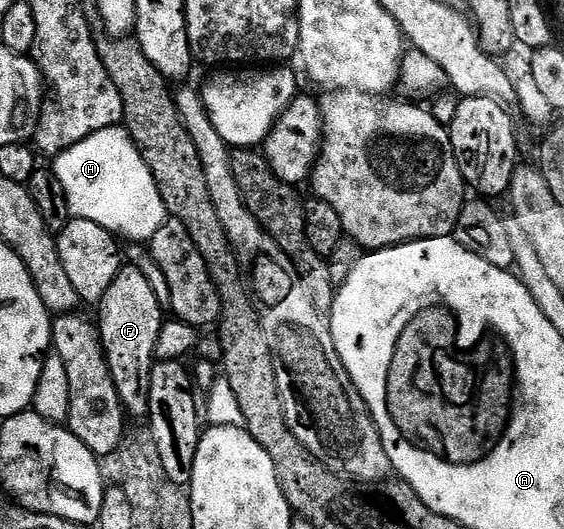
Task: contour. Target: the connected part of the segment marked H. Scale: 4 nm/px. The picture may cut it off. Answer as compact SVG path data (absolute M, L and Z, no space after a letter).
M124 127L104 128L65 149L52 161L55 179L65 191L70 217L95 222L118 237L148 242L167 219L165 203L140 148Z

